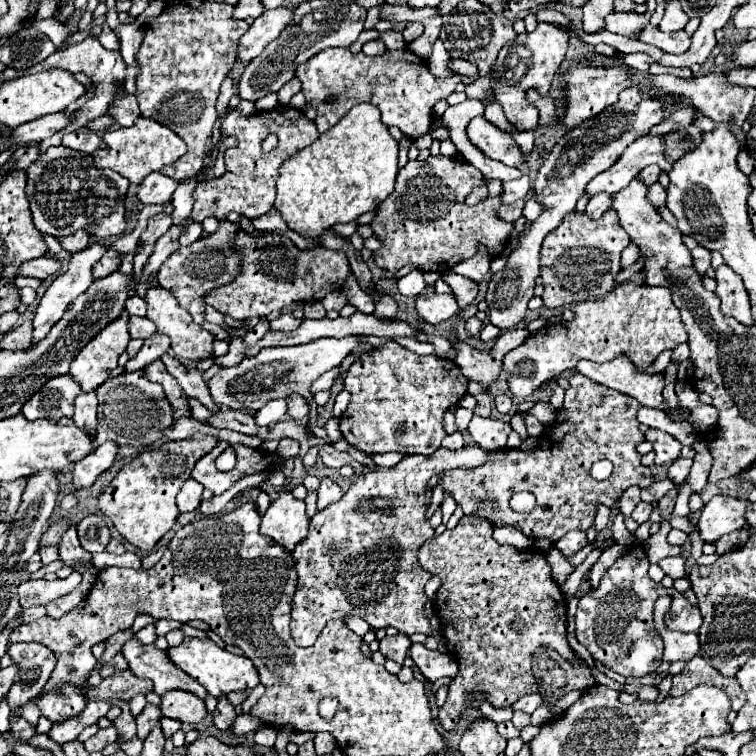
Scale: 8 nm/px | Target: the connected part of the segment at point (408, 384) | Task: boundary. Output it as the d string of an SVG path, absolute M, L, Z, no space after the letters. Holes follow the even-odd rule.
M394 341L380 345L374 353L356 361L348 369L344 385L352 399L340 417L340 431L350 445L366 455L386 451L408 455L434 453L446 437L442 425L444 413L458 405L468 391L468 379L454 361L440 359L436 355L422 357ZM398 423L406 423L406 431L402 435L396 433Z

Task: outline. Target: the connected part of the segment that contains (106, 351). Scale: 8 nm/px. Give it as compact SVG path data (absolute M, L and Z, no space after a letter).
M128 313L106 325L72 361L70 377L80 385L82 391L96 391L118 365L118 357L126 351L130 341Z

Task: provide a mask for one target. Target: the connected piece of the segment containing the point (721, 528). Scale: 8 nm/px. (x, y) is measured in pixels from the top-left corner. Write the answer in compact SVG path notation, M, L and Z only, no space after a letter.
M714 495L702 509L698 519L700 537L706 543L718 541L722 535L742 529L746 525L746 507L749 500L734 499L728 495Z

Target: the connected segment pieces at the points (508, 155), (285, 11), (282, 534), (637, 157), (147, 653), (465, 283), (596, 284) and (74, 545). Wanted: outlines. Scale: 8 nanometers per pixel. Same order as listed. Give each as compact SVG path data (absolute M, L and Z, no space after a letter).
M474 117L468 125L468 139L490 159L496 159L508 167L522 165L522 153L516 141L488 123L484 117Z
M280 7L280 9L272 9L272 11L264 11L264 15L260 15L250 29L246 31L246 35L240 39L238 43L238 61L248 63L254 57L258 57L264 47L274 41L280 31L288 25L288 21L292 19L294 7Z
M286 491L274 503L270 503L262 517L260 533L292 553L294 547L308 535L308 523L306 503L294 499L294 495Z
M646 135L636 139L610 169L600 173L586 185L586 195L594 197L596 193L616 193L624 189L624 185L628 185L640 173L640 169L652 163L660 165L660 169L664 169L666 173L668 169L672 169L672 165L664 159L662 135Z
M136 635L124 643L122 655L136 677L148 677L154 681L154 691L160 697L170 689L190 691L200 699L208 697L208 691L196 679L188 677L184 671L172 665L172 661L166 657L166 651L160 651L154 645L142 645Z
M446 271L444 281L452 287L452 293L454 293L460 307L470 305L478 295L478 283L468 279L468 277L462 277L462 275L454 273L454 271Z
M612 209L598 221L588 219L586 213L568 213L564 223L552 231L542 245L540 277L544 285L544 305L548 309L562 309L578 301L606 295L614 287L614 277L620 271L620 253L628 243L628 233L624 233Z
M74 525L60 539L60 561L64 565L72 567L72 569L78 563L82 563L82 565L90 565L92 563L92 555L80 547L80 541L78 541L78 535L76 535Z

